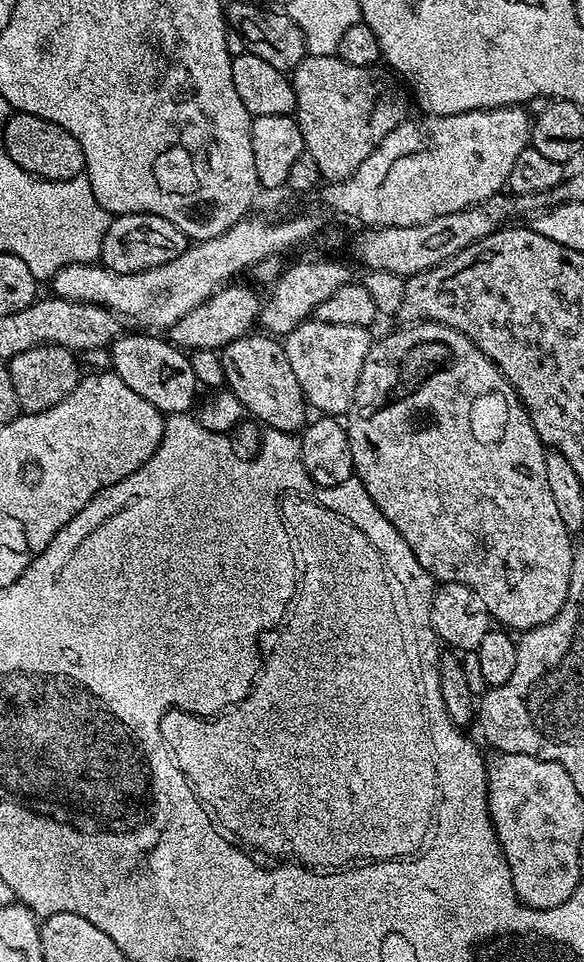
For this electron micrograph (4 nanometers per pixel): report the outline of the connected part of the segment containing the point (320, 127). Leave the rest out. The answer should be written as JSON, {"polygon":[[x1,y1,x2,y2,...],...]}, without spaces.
{"polygon":[[308,54,292,69,290,79,296,95,294,119,304,139,304,150,318,161,318,170,325,181,350,178,374,154,382,138,409,115,410,100,405,89,388,76,376,68,350,66,350,62,337,55]]}

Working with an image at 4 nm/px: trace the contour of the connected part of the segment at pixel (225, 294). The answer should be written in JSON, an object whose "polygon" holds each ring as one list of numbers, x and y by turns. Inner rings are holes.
{"polygon":[[229,282,220,288,202,306,190,310,183,318,178,318,174,326,167,329,167,339,181,350,210,350,215,352,230,342,249,335,257,327,262,296,255,292,255,287,247,288,241,282]]}

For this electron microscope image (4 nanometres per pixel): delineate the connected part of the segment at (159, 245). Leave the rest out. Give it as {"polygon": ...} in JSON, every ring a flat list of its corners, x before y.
{"polygon":[[126,212,117,215,106,230,99,263,118,274,145,272,154,266,174,262,174,258,178,258,178,254,182,254,189,244,188,237,178,230,178,226,174,226,174,222,166,222,166,218,145,212]]}

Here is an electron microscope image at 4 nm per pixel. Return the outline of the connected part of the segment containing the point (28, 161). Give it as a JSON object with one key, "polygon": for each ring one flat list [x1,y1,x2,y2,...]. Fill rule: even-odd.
{"polygon":[[13,111,2,130,2,143,6,146,6,154,10,154,22,170,41,176,43,180,69,180,85,175,84,155,82,146,78,146,78,138,62,126,38,118,38,114]]}

